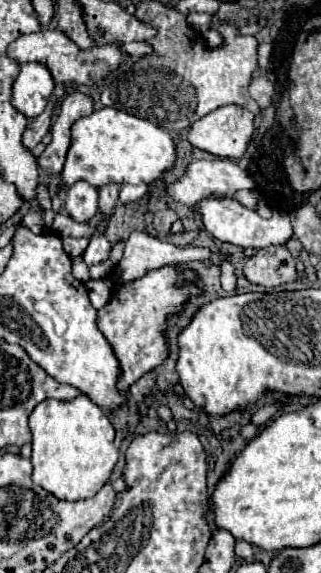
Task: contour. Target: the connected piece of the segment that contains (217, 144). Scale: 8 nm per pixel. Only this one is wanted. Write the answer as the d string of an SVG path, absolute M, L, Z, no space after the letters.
M222 106L190 126L188 142L220 158L238 160L254 134L254 114L242 106Z

